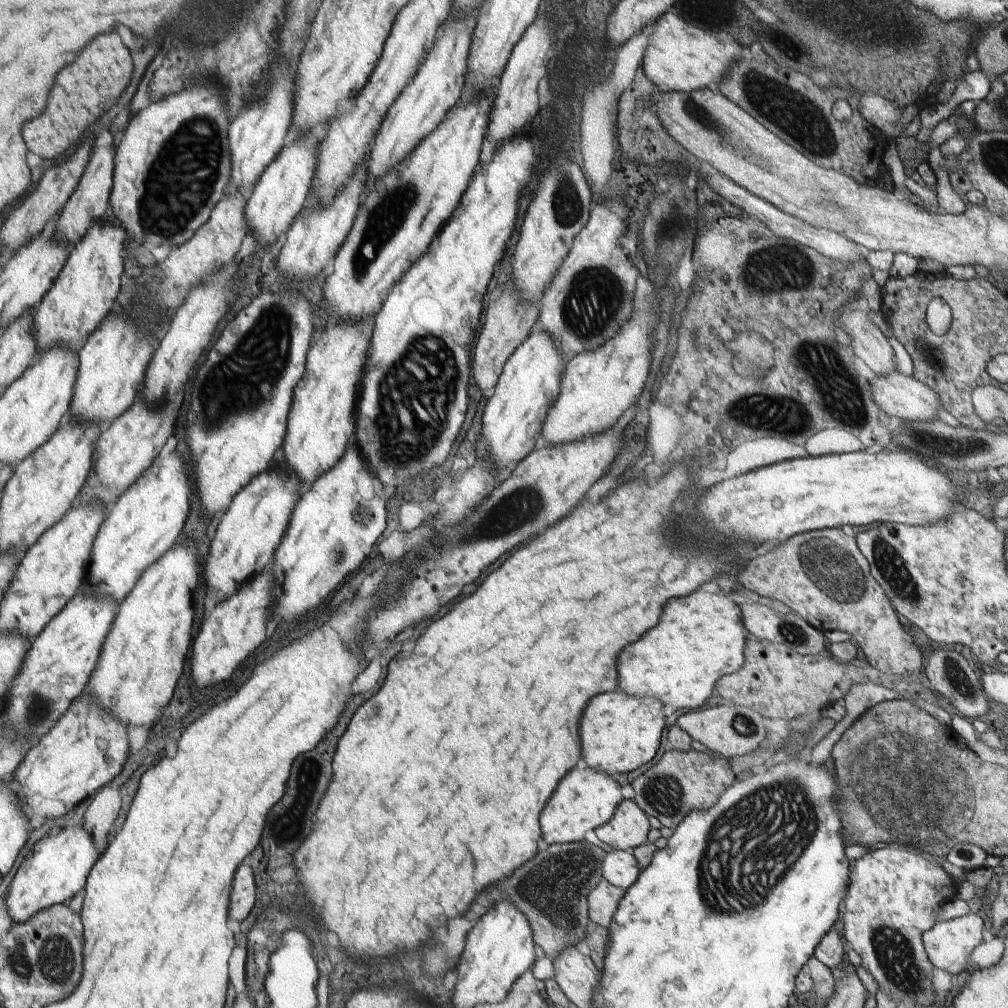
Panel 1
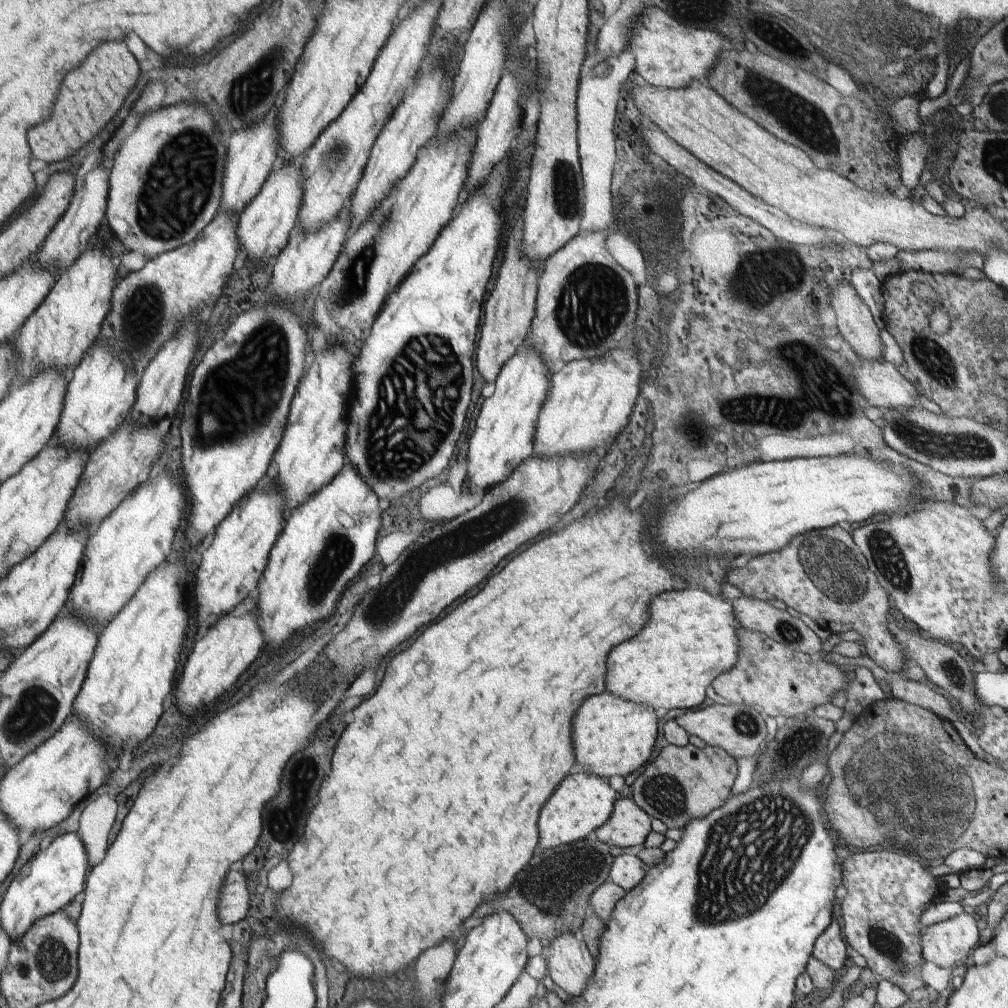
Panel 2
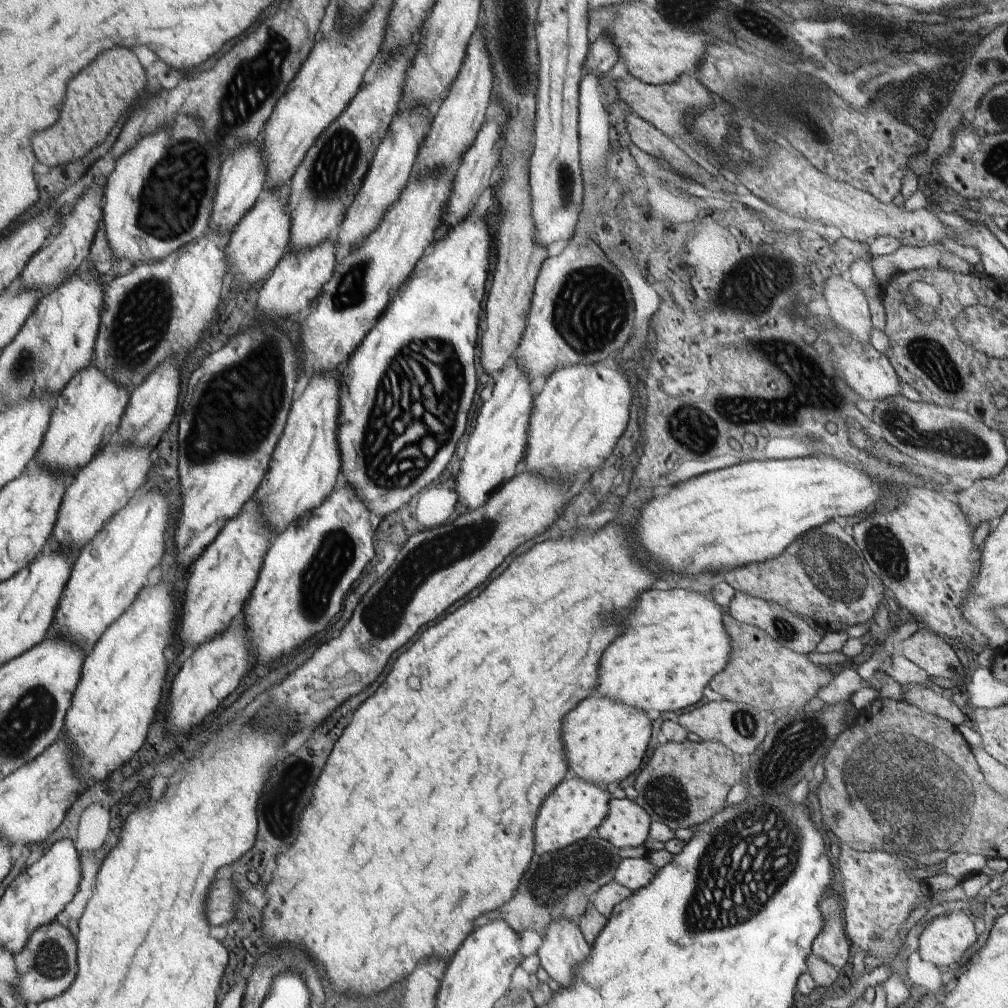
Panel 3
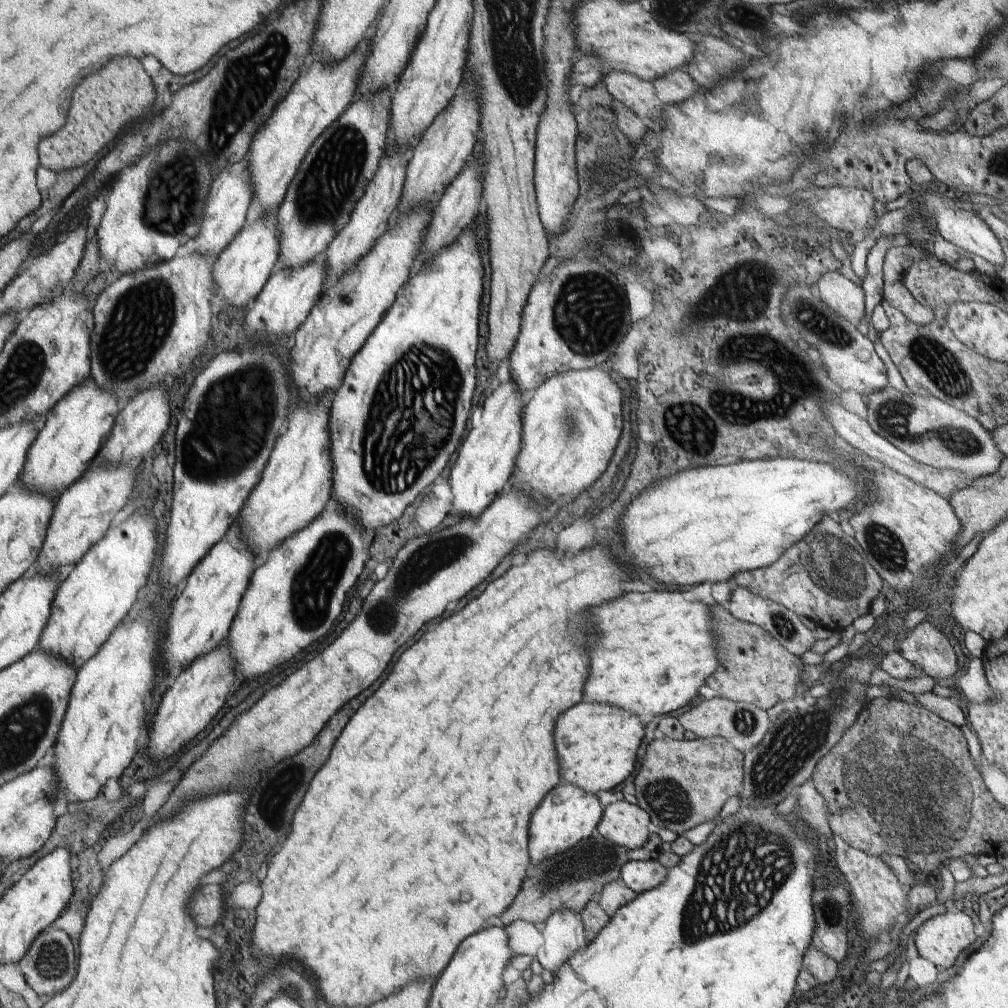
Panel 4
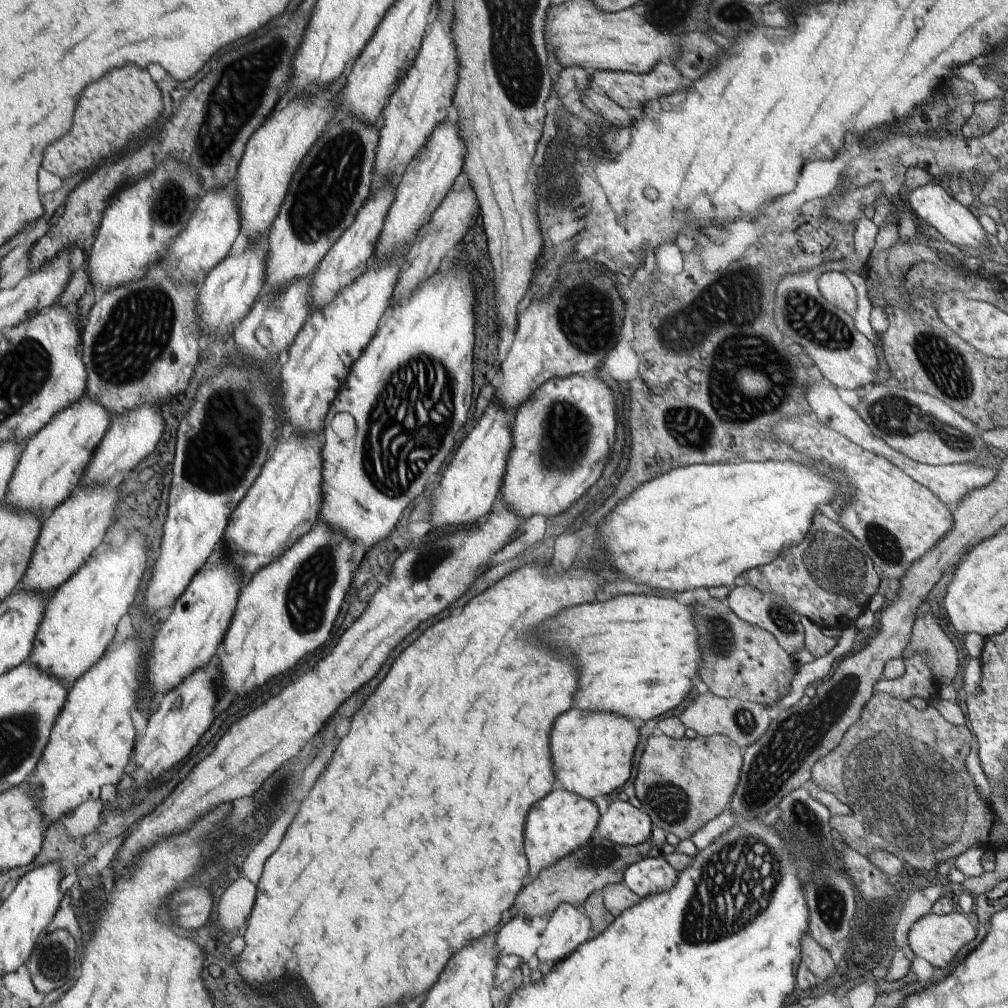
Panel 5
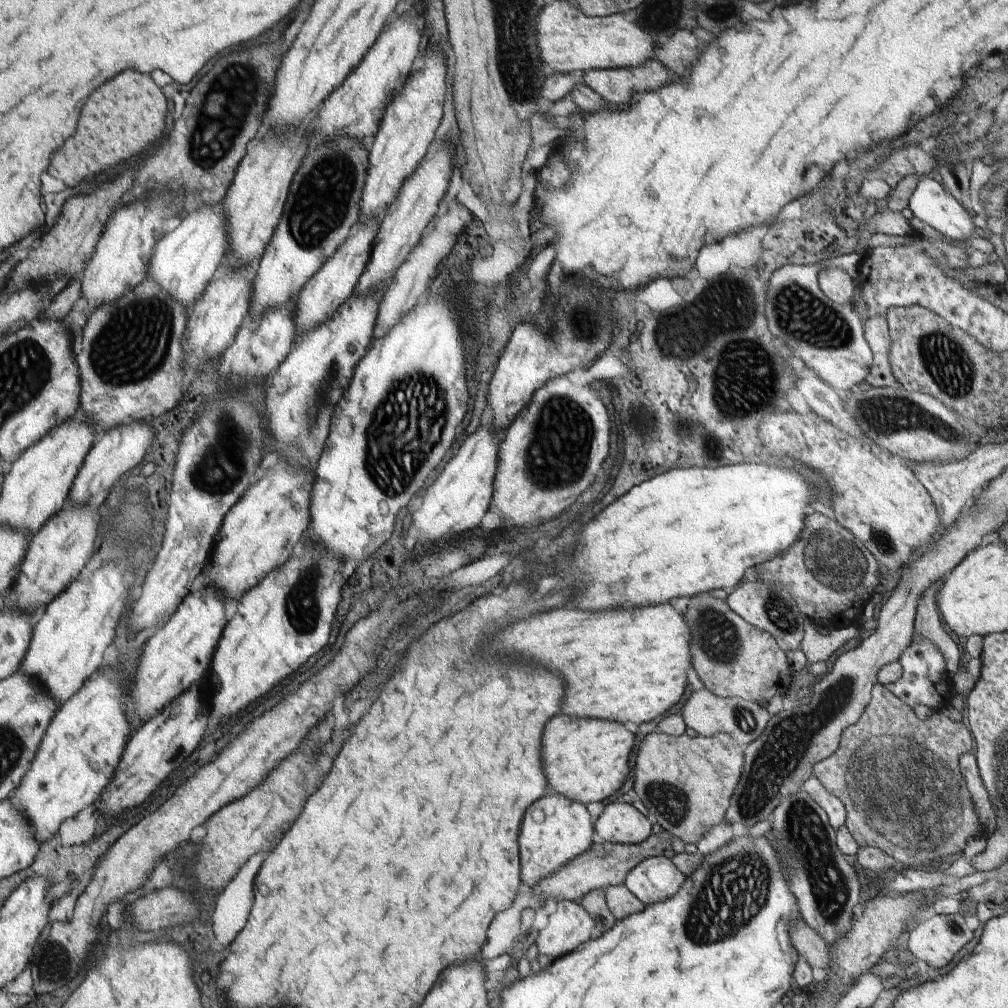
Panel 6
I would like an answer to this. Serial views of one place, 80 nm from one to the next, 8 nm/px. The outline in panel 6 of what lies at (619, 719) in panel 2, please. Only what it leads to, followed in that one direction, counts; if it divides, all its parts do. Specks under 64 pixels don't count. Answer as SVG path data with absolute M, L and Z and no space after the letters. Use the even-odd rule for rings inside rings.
M554 716L542 734L542 764L547 786L585 805L608 800L625 782L634 738L634 733L616 721Z

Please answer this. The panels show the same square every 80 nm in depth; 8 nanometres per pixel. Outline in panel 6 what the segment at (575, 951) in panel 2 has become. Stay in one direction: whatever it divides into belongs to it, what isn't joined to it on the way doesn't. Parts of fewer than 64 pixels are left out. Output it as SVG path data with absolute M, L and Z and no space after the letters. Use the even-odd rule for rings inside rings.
M558 900L550 912L547 925L539 930L535 944L540 954L560 958L592 939L594 919L581 905L571 900Z

